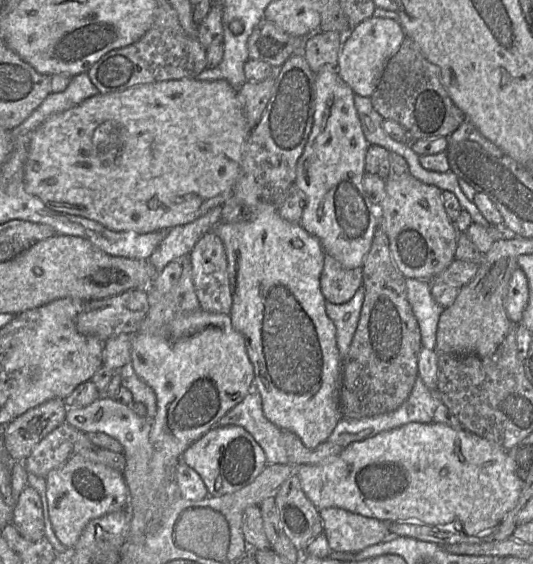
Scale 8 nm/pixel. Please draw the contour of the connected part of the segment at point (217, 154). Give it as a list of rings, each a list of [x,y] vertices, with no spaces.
[[[183,78],[145,83],[120,92],[99,93],[79,105],[51,116],[35,130],[29,141],[24,167],[25,189],[54,211],[94,220],[113,231],[169,231],[178,225],[198,219],[214,207],[223,205],[233,196],[241,170],[243,148],[252,129],[246,119],[239,90],[226,80],[201,81],[197,78]]]

